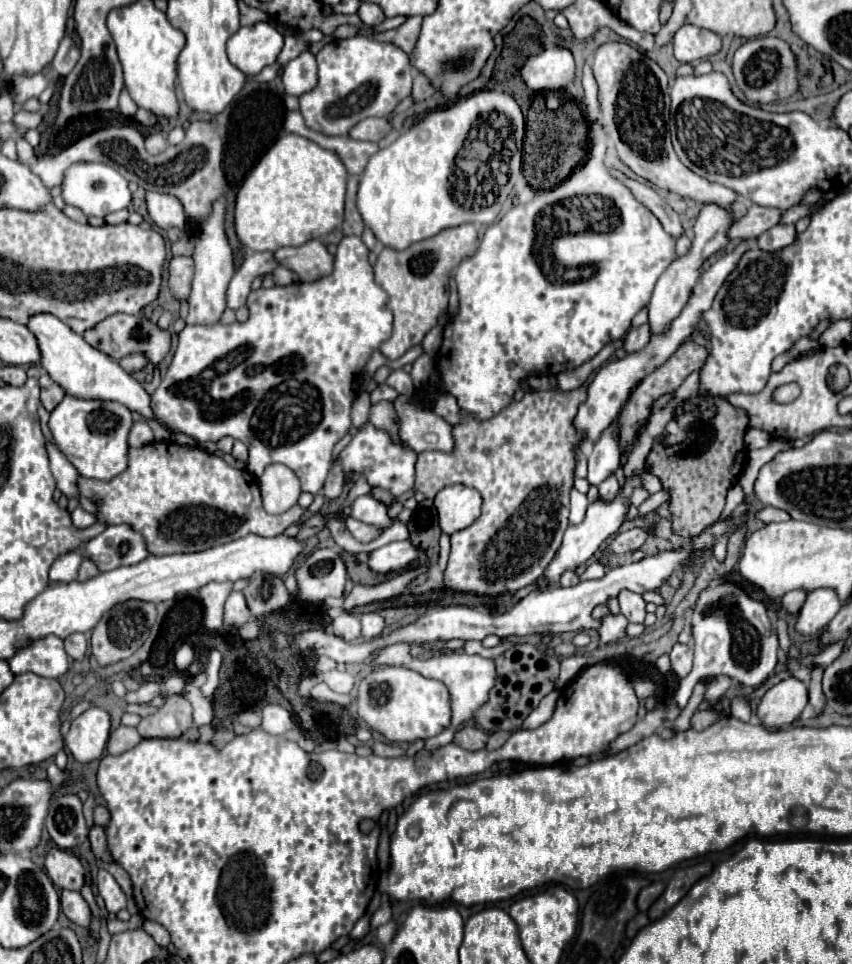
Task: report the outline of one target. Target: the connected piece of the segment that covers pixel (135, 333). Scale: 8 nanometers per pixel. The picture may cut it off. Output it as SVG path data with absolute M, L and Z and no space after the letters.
M114 314L110 318L106 318L96 328L88 330L84 334L84 340L90 346L112 356L114 360L120 360L132 352L144 352L148 356L162 356L162 352L164 352L164 356L166 356L170 350L170 332L168 330L158 330L158 326L152 324L150 320L144 320L140 316L128 316L128 314Z

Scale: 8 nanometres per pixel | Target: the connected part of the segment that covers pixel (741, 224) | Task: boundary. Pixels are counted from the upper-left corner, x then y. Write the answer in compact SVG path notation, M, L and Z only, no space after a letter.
M750 206L748 214L744 218L740 218L738 222L732 224L730 228L730 238L758 238L762 232L770 230L772 226L776 226L782 218L780 208L766 208L766 206Z

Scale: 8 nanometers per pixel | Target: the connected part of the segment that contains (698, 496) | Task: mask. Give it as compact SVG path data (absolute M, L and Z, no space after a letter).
M716 400L716 406L718 414L712 420L696 422L692 426L690 438L684 444L664 446L660 438L656 438L652 452L648 454L650 472L662 480L662 488L670 490L672 528L684 538L700 536L720 518L726 502L726 492L740 478L746 464L746 412L734 408L726 400Z

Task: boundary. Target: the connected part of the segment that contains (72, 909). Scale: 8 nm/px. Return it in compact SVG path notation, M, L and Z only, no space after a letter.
M62 890L60 902L62 902L64 914L66 914L72 922L76 922L76 924L80 924L80 926L88 926L88 924L90 924L90 908L88 908L88 904L84 902L84 898L80 896L80 892Z

